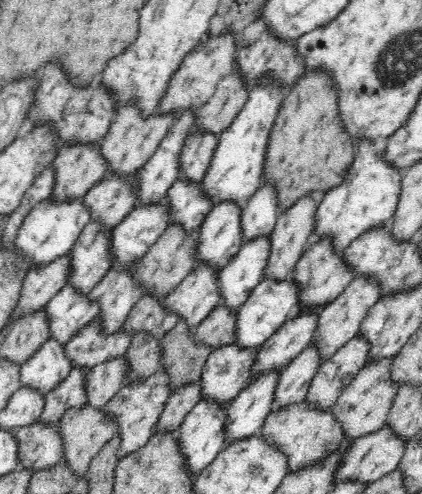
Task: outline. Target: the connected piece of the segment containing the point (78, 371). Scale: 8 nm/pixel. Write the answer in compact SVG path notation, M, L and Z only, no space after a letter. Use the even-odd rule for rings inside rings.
M72 366L68 376L58 382L44 398L46 398L46 408L42 414L42 420L46 422L60 422L62 414L70 406L80 406L88 402L88 388L86 388L86 376L90 368L88 366Z

